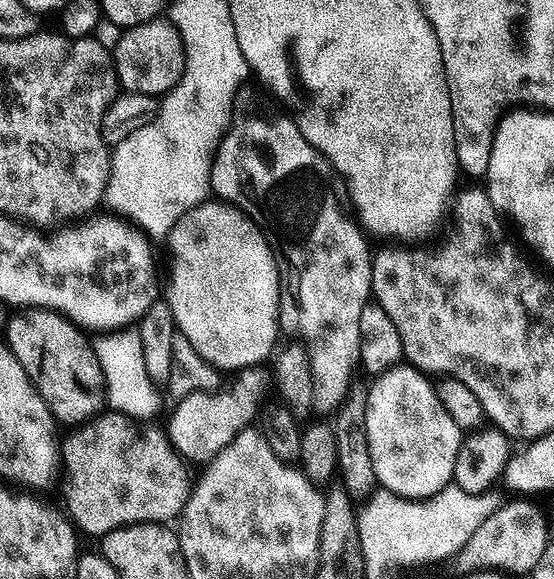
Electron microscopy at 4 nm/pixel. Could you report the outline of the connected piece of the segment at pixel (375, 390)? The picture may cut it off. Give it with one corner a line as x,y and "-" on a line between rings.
401,362
373,380
376,381
372,388
367,389
366,442
370,446
370,462
374,462
376,483
407,500
427,500
453,483
454,466
462,443
461,428
439,401
433,381
428,381
431,379
419,368

